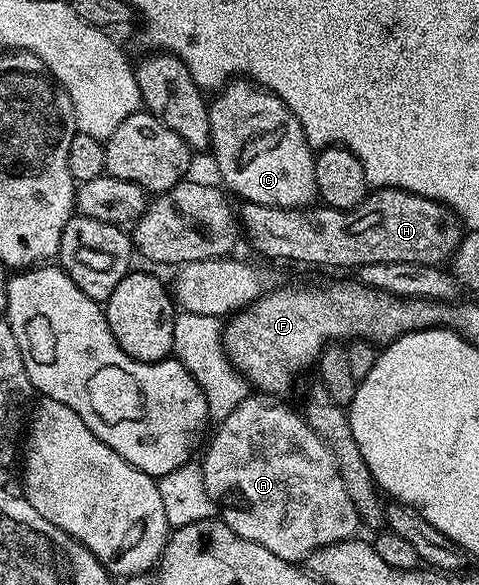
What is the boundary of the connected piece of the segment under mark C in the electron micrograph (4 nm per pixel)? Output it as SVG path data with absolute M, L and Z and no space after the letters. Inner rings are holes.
M233 79L216 90L217 97L208 102L209 144L217 173L222 177L224 188L230 194L238 193L241 201L270 205L280 209L304 209L318 200L315 183L315 150L307 135L295 119L295 115L268 89L248 79Z

